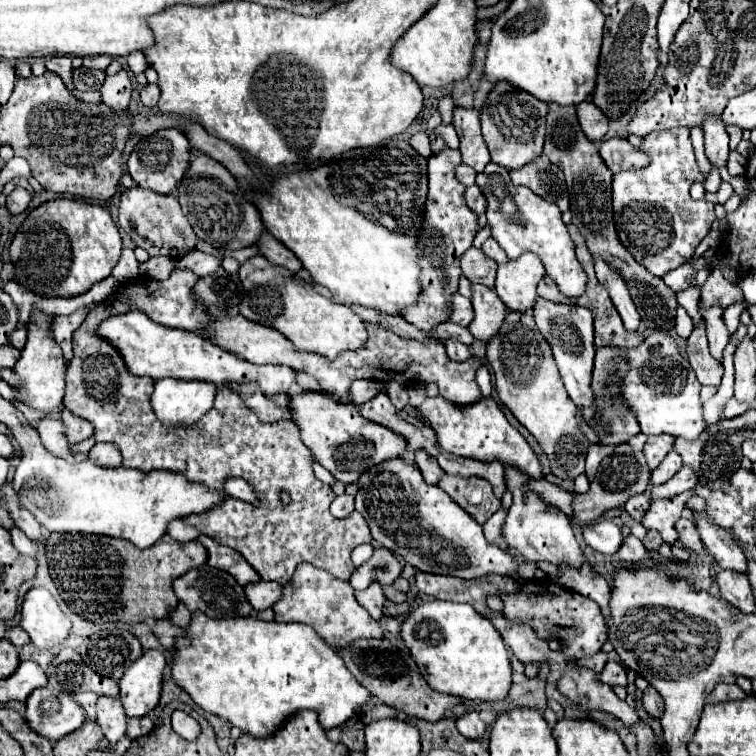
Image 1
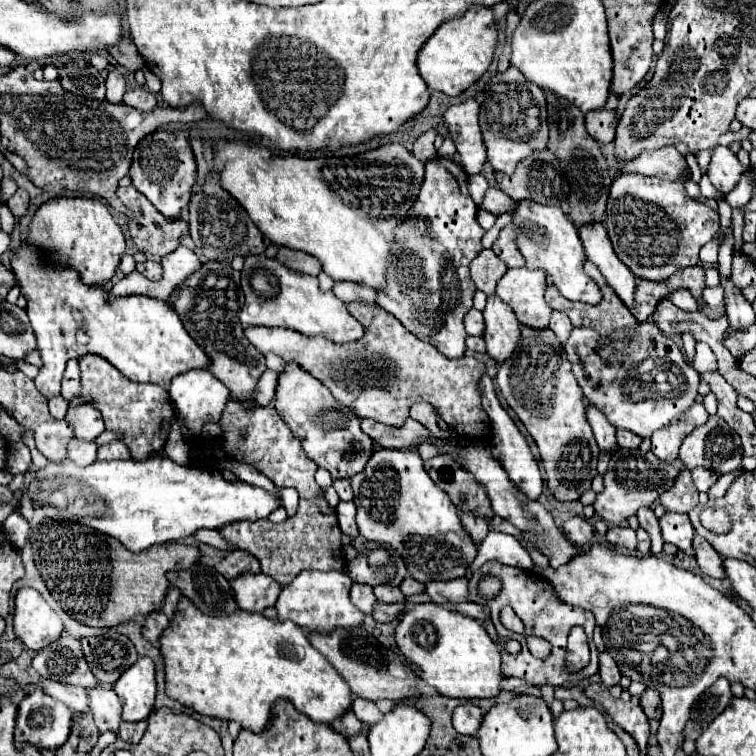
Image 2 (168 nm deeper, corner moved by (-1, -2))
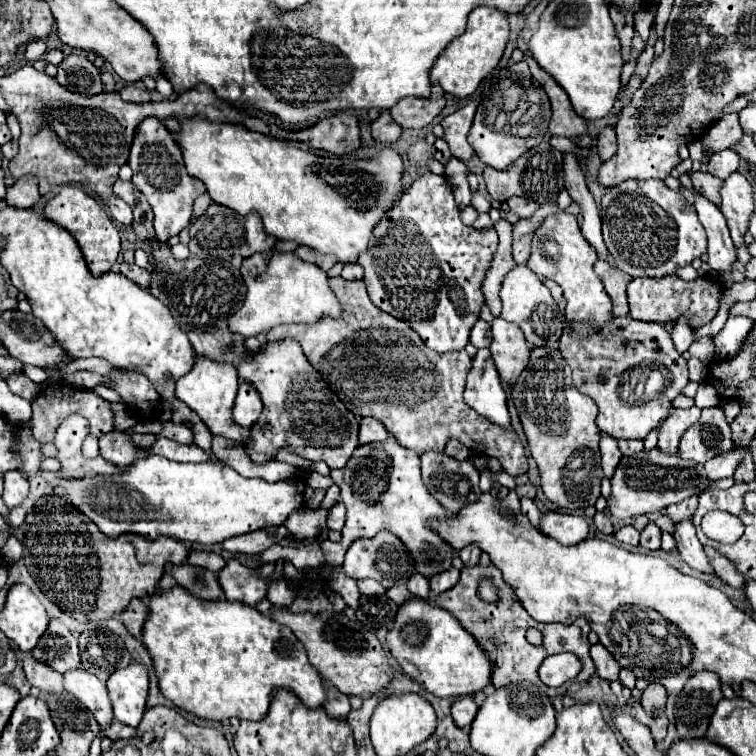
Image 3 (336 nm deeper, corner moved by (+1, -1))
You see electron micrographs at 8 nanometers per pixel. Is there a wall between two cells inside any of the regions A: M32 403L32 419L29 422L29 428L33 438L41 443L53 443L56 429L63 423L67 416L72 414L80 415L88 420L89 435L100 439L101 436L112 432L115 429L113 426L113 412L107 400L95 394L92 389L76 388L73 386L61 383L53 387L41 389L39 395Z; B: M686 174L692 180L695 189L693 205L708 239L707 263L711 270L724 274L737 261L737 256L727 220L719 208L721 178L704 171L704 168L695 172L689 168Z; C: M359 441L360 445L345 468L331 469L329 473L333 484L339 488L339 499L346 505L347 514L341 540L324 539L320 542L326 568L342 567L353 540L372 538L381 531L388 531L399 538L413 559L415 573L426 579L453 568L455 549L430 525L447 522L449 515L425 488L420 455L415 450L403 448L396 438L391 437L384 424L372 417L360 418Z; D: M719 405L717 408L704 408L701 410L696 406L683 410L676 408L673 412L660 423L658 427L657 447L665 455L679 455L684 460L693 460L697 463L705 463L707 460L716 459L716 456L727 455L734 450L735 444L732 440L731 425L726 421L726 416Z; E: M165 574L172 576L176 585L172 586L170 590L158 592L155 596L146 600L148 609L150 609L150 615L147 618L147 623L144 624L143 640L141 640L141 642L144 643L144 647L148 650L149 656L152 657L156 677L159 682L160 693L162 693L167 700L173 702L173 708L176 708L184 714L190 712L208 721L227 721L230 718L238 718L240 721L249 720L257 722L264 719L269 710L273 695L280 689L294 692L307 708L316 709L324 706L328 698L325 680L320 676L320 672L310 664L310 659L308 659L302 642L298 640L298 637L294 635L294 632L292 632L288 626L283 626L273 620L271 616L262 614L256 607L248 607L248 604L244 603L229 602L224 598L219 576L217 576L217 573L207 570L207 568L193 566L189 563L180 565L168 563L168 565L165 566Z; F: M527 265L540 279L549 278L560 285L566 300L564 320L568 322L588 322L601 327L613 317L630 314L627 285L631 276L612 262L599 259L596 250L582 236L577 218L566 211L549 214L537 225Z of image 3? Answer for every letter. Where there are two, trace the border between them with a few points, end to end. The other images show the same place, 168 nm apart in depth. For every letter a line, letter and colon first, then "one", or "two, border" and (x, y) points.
A: one
B: two, border (695, 192), (699, 192), (718, 205)
C: two, border (391, 437), (382, 442), (363, 443), (360, 445)
D: two, border (701, 410), (699, 418), (679, 439), (677, 454)
E: two, border (176, 585), (183, 587), (200, 599), (213, 600), (223, 598)
F: two, border (598, 258), (592, 267), (611, 301), (610, 313), (613, 316)

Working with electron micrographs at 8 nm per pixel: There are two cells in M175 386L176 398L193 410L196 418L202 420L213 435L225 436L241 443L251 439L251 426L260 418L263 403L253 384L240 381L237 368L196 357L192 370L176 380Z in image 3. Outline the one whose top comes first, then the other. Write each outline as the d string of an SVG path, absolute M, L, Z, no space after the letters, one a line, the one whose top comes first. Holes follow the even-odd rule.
M196 357L192 370L176 380L175 394L178 400L194 411L198 420L202 420L208 426L213 435L225 436L225 438L237 442L247 443L251 439L251 428L240 426L233 417L233 407L239 383L237 368Z
M240 381L233 407L234 421L240 426L251 428L263 411L261 396L253 384Z

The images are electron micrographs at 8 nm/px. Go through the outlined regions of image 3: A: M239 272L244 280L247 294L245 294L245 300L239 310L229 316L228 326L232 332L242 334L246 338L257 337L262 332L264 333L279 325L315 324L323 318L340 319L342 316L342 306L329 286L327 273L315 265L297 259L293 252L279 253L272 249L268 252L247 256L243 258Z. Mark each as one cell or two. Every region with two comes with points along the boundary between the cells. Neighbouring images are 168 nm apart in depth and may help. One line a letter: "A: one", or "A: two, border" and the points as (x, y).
A: one

